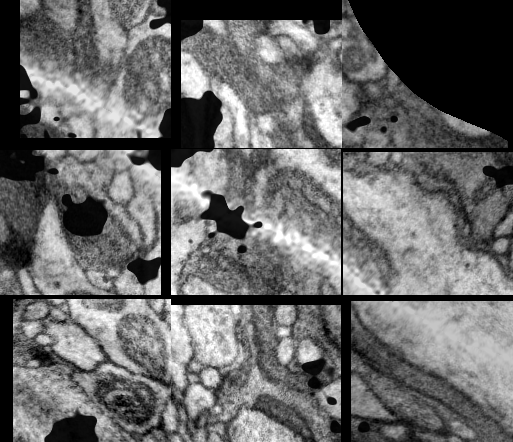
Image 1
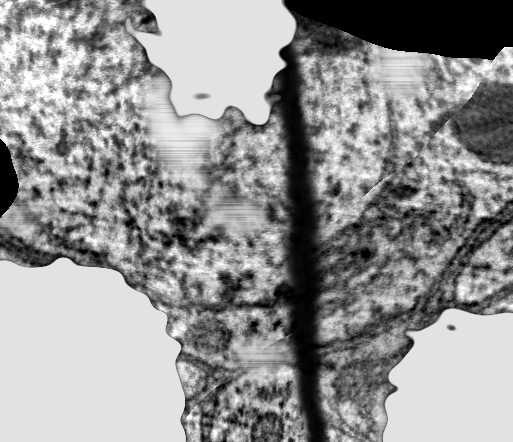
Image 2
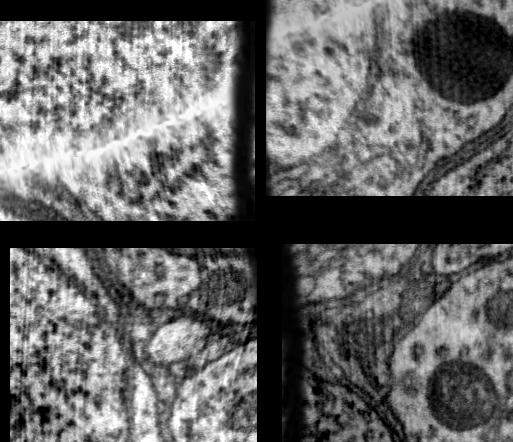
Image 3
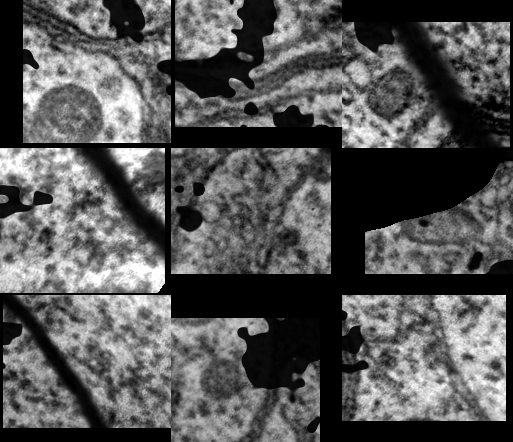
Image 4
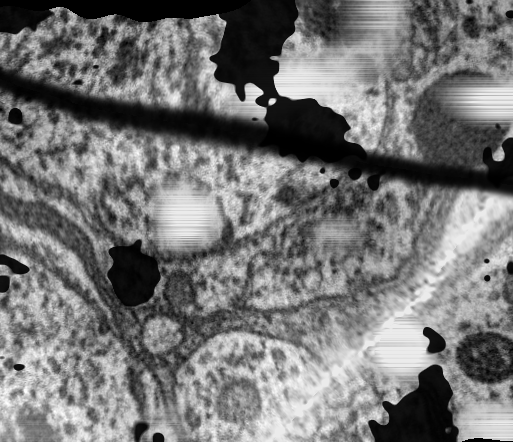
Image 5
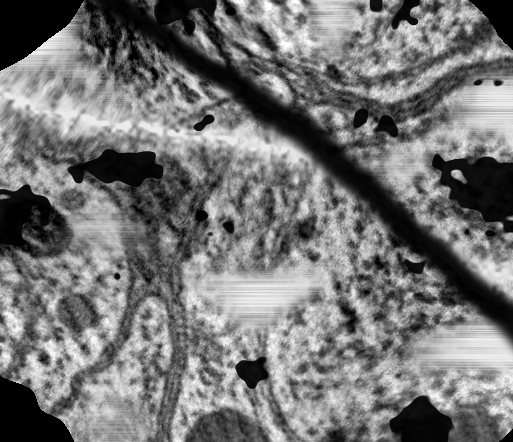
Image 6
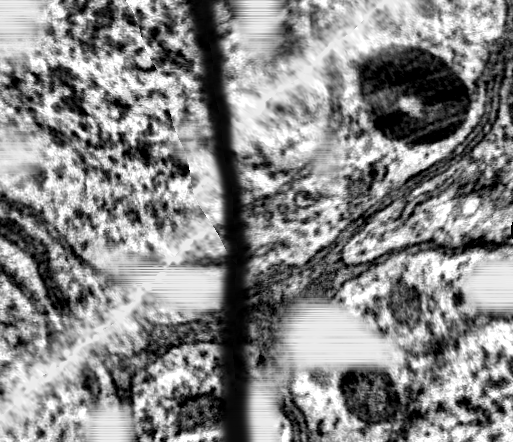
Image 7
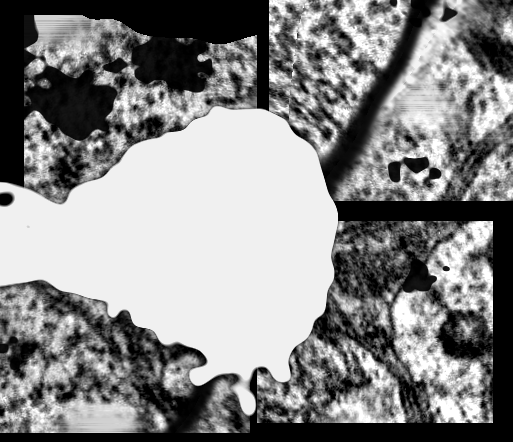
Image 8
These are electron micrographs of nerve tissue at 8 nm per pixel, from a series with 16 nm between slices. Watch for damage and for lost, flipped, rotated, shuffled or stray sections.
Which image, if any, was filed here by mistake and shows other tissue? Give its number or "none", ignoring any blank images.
1

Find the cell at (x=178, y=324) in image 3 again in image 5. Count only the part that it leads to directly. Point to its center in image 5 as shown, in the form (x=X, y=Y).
(x=162, y=334)

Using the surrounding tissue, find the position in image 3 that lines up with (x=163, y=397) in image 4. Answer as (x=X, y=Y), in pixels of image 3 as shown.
(x=87, y=60)

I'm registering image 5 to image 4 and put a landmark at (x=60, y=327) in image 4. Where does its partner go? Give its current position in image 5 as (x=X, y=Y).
(x=126, y=165)

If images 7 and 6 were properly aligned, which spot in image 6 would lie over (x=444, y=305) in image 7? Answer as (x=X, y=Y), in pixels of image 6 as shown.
(x=49, y=342)

